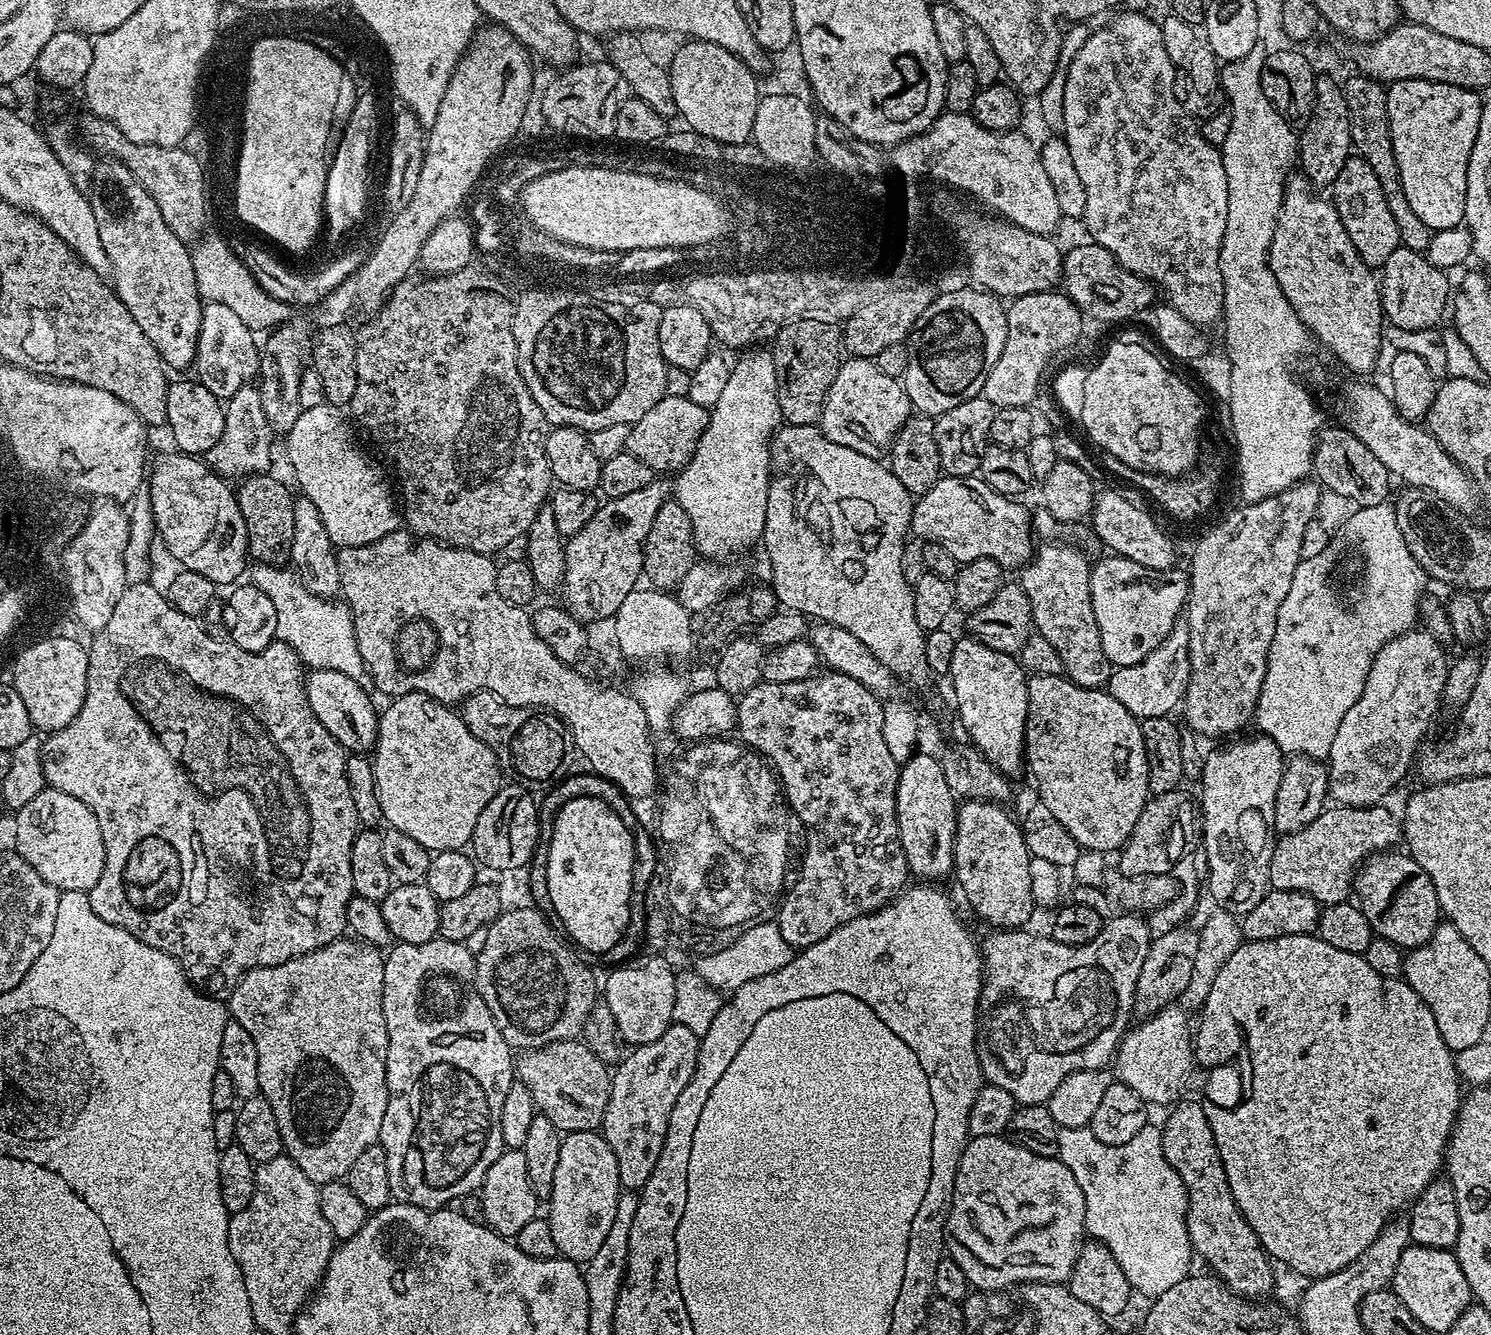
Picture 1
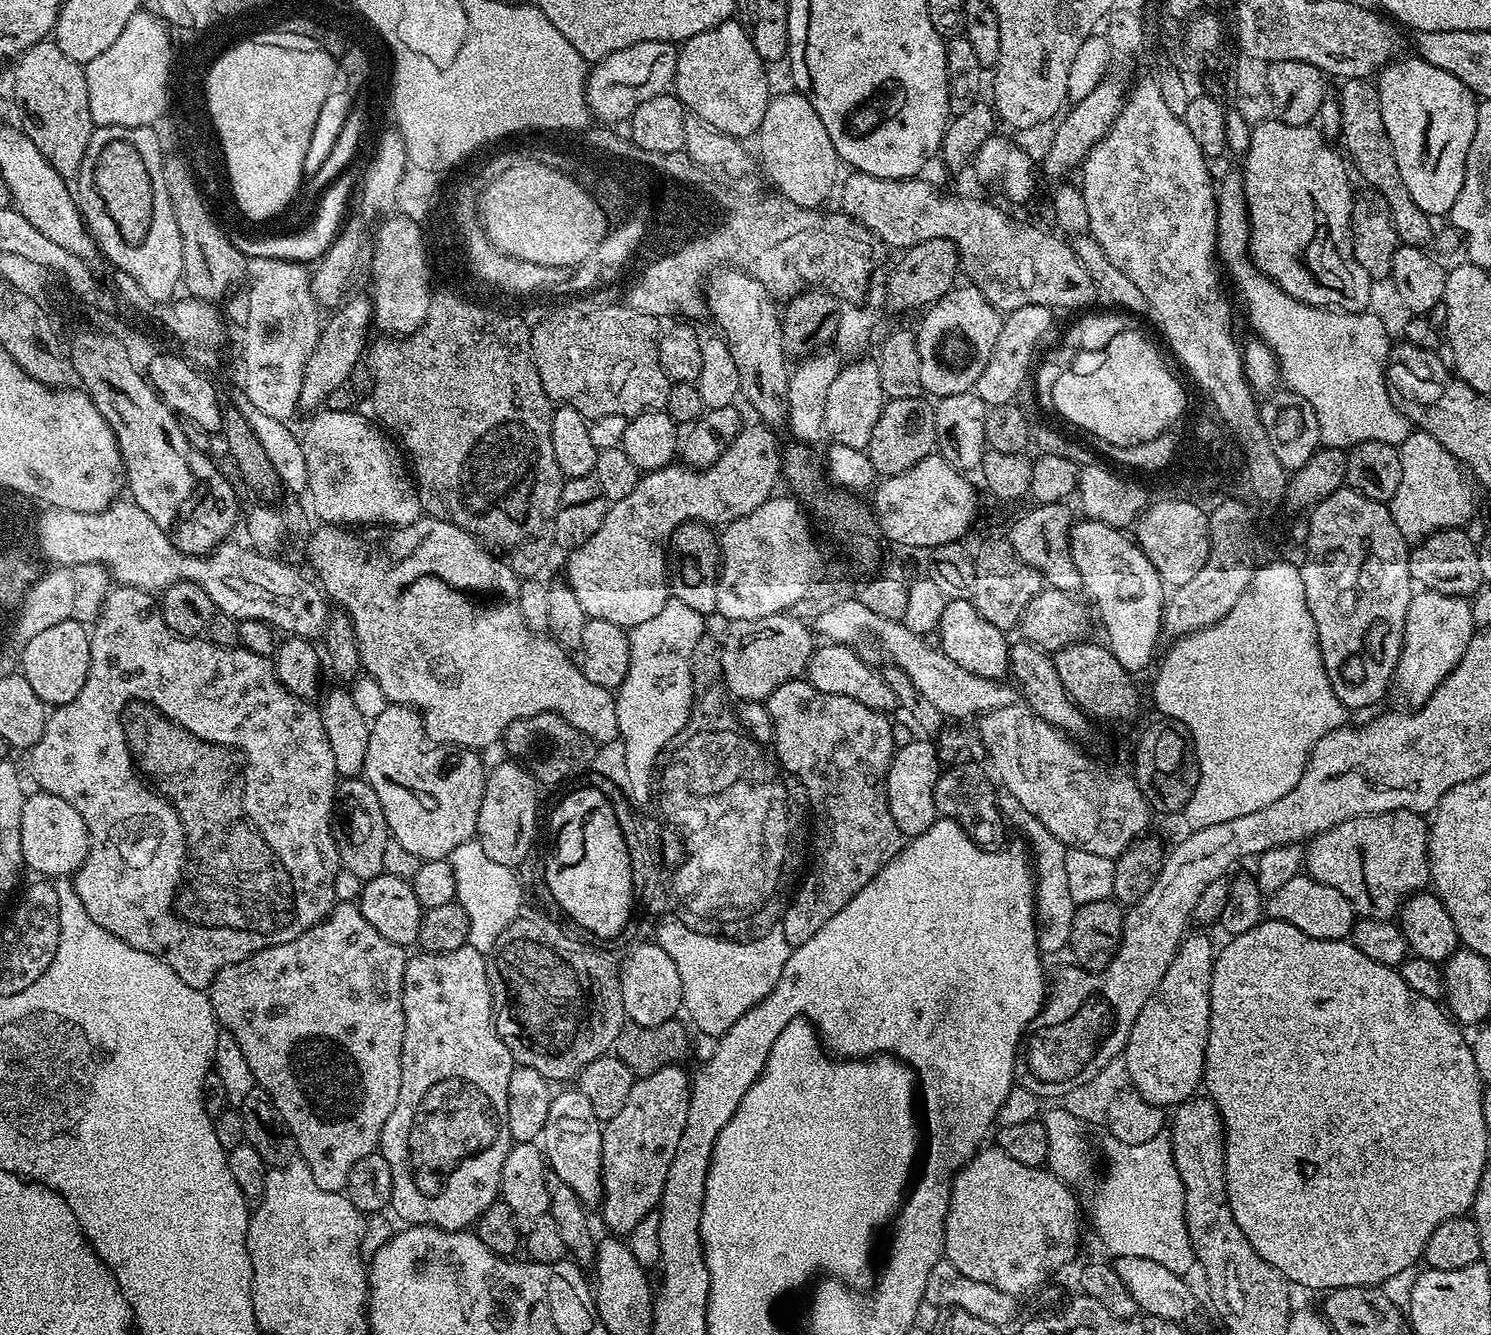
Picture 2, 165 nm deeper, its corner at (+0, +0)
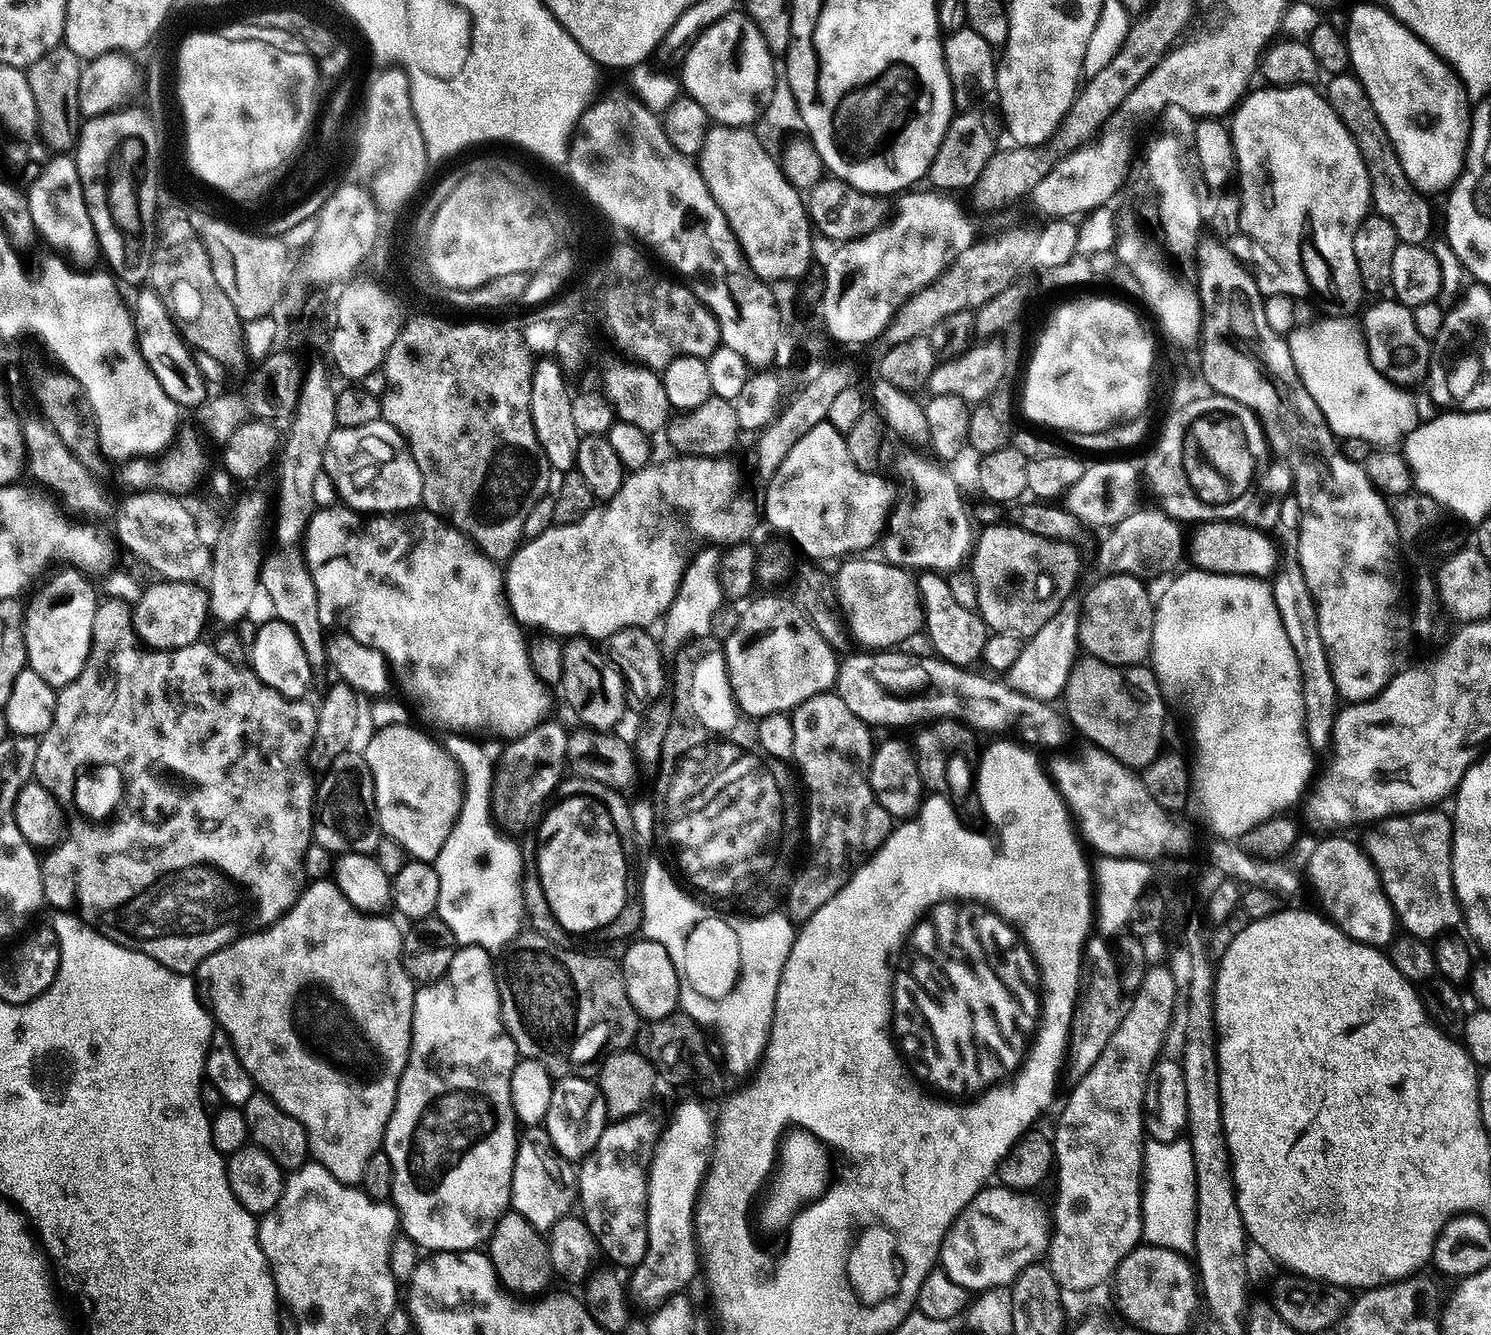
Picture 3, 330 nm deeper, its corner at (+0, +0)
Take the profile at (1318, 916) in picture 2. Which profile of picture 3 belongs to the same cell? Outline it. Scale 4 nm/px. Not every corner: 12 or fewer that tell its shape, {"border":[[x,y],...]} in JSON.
{"border":[[1328,834],[1308,856],[1319,911],[1387,949],[1398,921],[1363,847]]}

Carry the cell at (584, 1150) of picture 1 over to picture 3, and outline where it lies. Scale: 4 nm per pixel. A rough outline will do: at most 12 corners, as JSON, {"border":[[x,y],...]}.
{"border":[[587,1077],[553,1085],[543,1127],[564,1160],[591,1155],[607,1124]]}

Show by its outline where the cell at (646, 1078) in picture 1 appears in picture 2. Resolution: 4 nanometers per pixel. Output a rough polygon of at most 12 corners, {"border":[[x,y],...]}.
{"border":[[680,1064],[633,1083],[603,1125],[598,1211],[627,1234],[657,1211],[686,1130]]}

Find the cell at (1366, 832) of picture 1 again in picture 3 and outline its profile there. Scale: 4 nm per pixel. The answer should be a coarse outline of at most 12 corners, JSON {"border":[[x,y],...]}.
{"border":[[1421,810],[1362,839],[1399,927],[1462,920],[1452,817]]}

